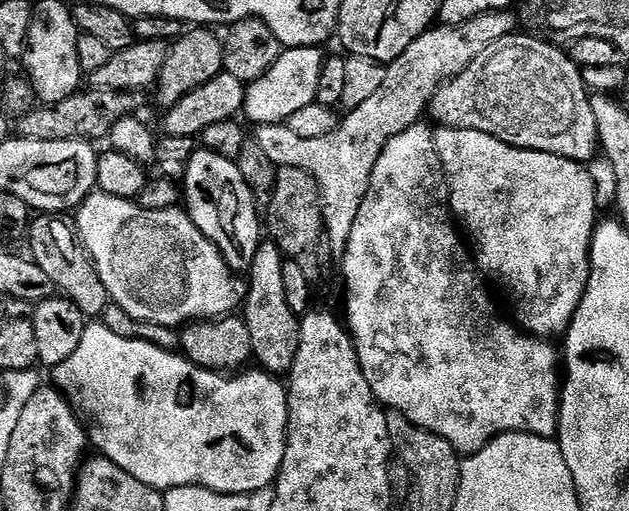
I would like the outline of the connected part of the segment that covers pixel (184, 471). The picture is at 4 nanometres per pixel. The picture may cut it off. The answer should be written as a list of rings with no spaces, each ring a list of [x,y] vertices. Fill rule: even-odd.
[[[89,322],[88,328],[82,333],[82,341],[78,349],[74,349],[74,357],[62,361],[62,365],[51,368],[51,382],[56,390],[64,394],[74,410],[79,414],[87,432],[88,442],[97,447],[99,454],[105,459],[114,461],[118,469],[126,469],[130,477],[138,477],[146,485],[163,493],[170,487],[205,487],[223,495],[249,495],[275,484],[278,473],[282,469],[284,443],[288,439],[288,388],[277,376],[269,375],[263,369],[244,369],[225,377],[218,371],[207,371],[185,359],[183,354],[175,351],[163,351],[141,339],[118,337],[118,333],[110,333],[103,322]]]

